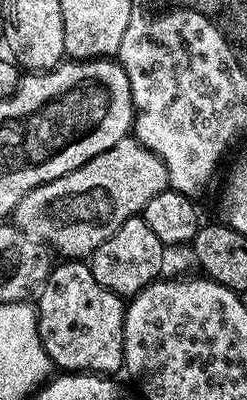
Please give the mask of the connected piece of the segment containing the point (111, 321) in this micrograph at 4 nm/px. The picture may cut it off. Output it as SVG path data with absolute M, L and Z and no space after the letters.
M68 258L60 263L48 273L48 279L44 281L38 292L40 304L38 303L36 325L40 331L42 346L53 365L65 373L83 372L111 377L116 374L112 372L124 368L125 301L97 282L87 263L76 258Z

